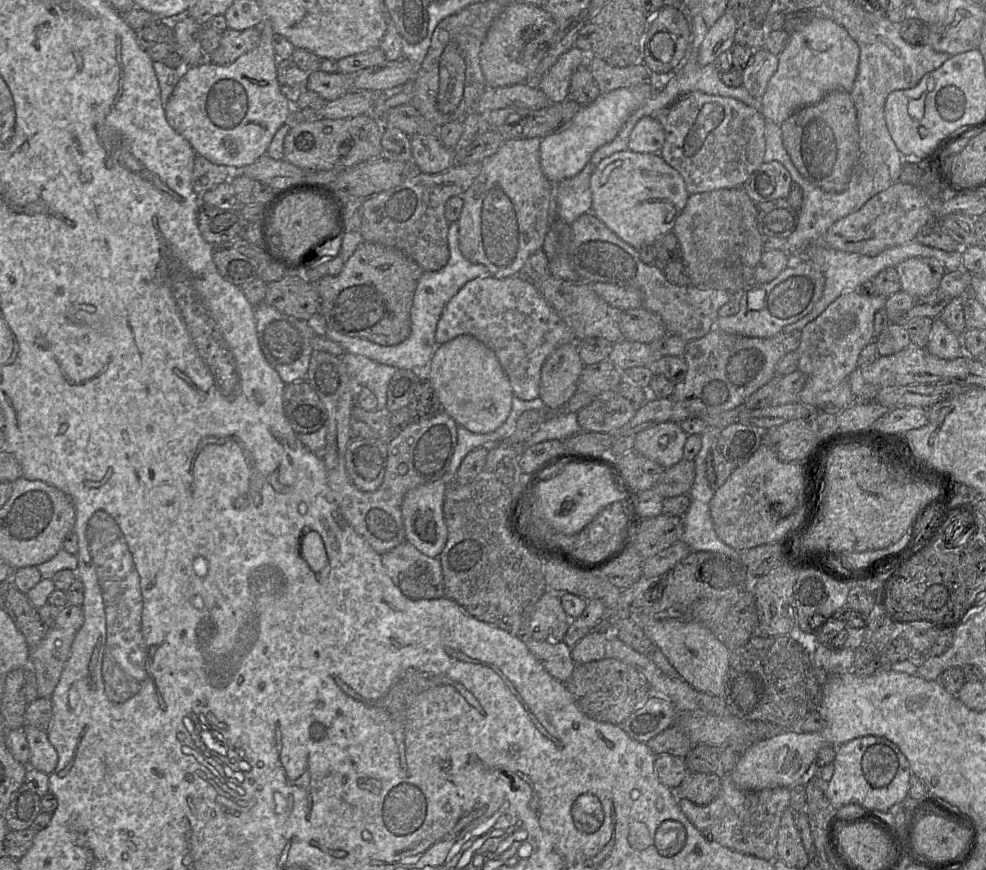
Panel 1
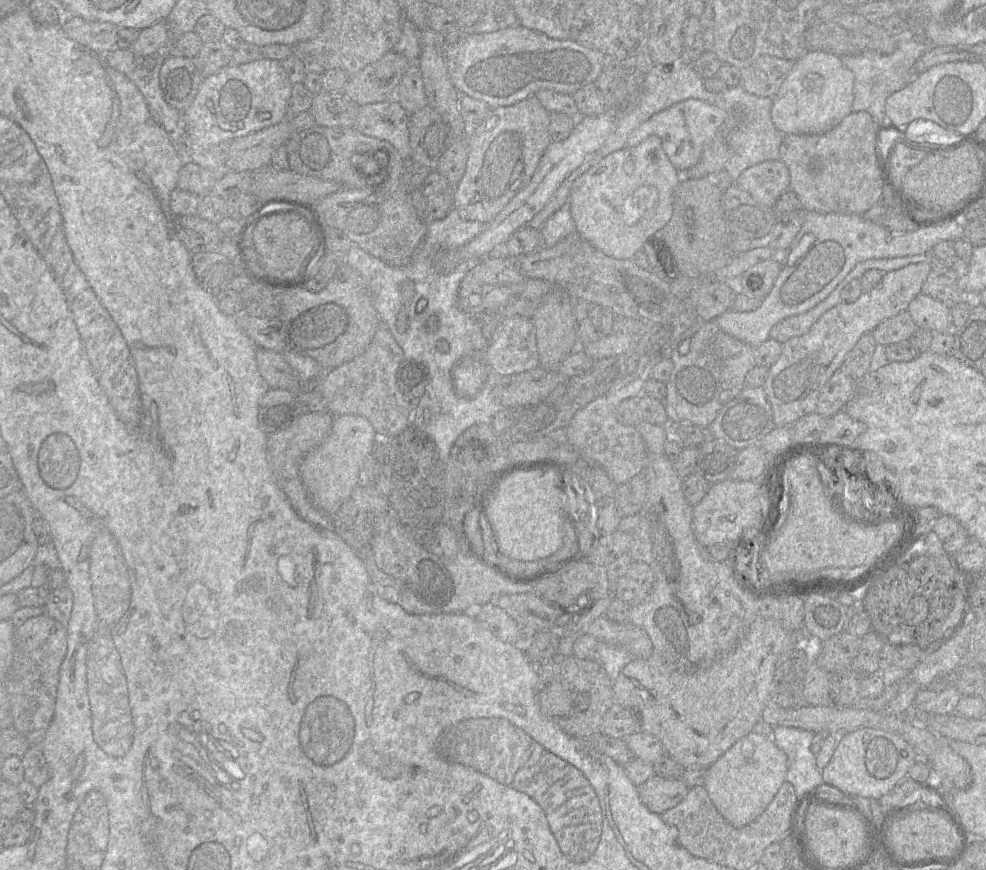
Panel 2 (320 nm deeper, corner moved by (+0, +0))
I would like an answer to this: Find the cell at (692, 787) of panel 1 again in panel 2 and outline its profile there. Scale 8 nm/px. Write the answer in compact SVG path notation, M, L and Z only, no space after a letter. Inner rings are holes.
M659 776L650 777L637 788L642 803L649 811L658 815L678 805L689 791L679 779Z

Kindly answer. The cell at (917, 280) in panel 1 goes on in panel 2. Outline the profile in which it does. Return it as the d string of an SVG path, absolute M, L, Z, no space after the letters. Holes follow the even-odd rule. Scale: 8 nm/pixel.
M923 293L918 294L910 303L907 311L917 327L933 332L946 332L951 328L951 308L939 300Z

